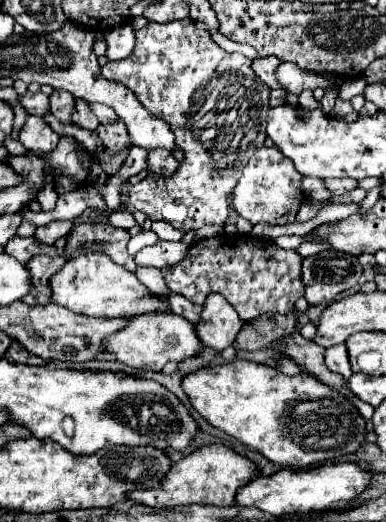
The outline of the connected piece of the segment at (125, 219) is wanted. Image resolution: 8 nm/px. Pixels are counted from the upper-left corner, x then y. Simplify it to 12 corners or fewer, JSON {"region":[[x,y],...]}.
{"region":[[113,211],[109,223],[131,229],[137,225],[129,211]]}

